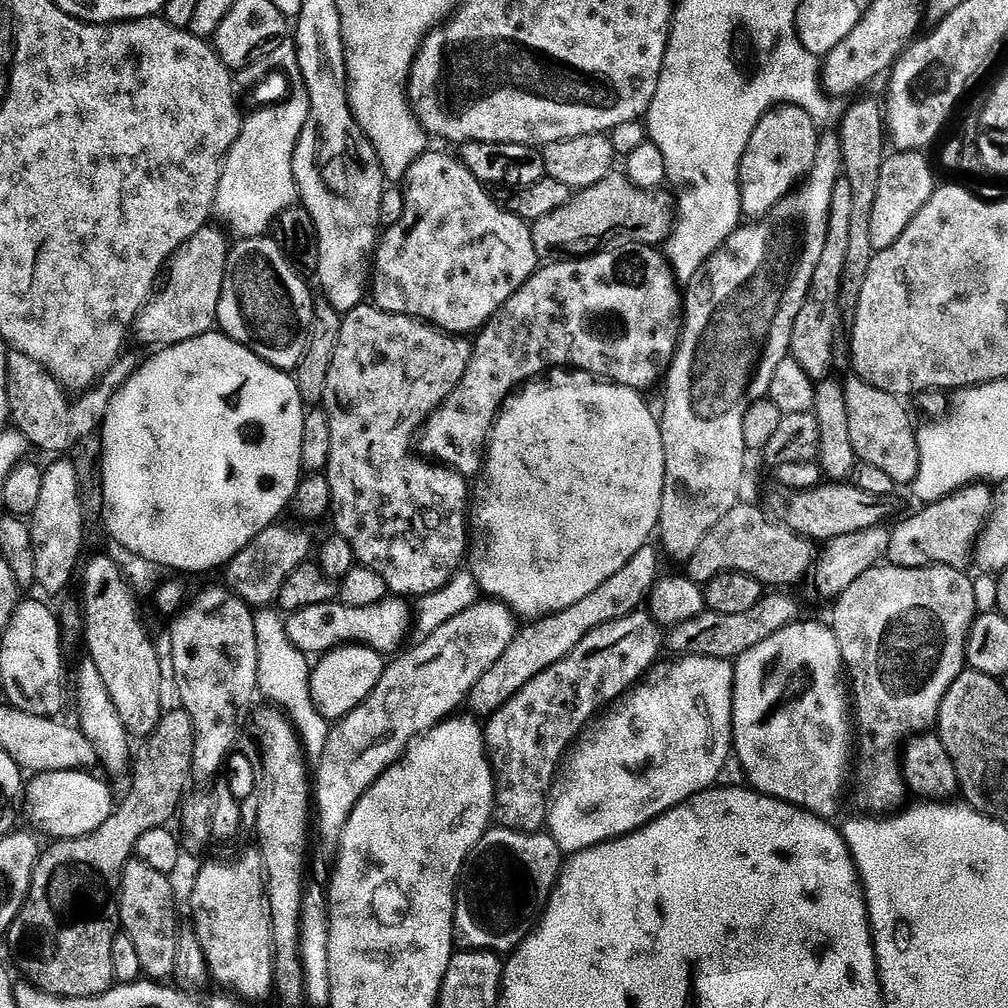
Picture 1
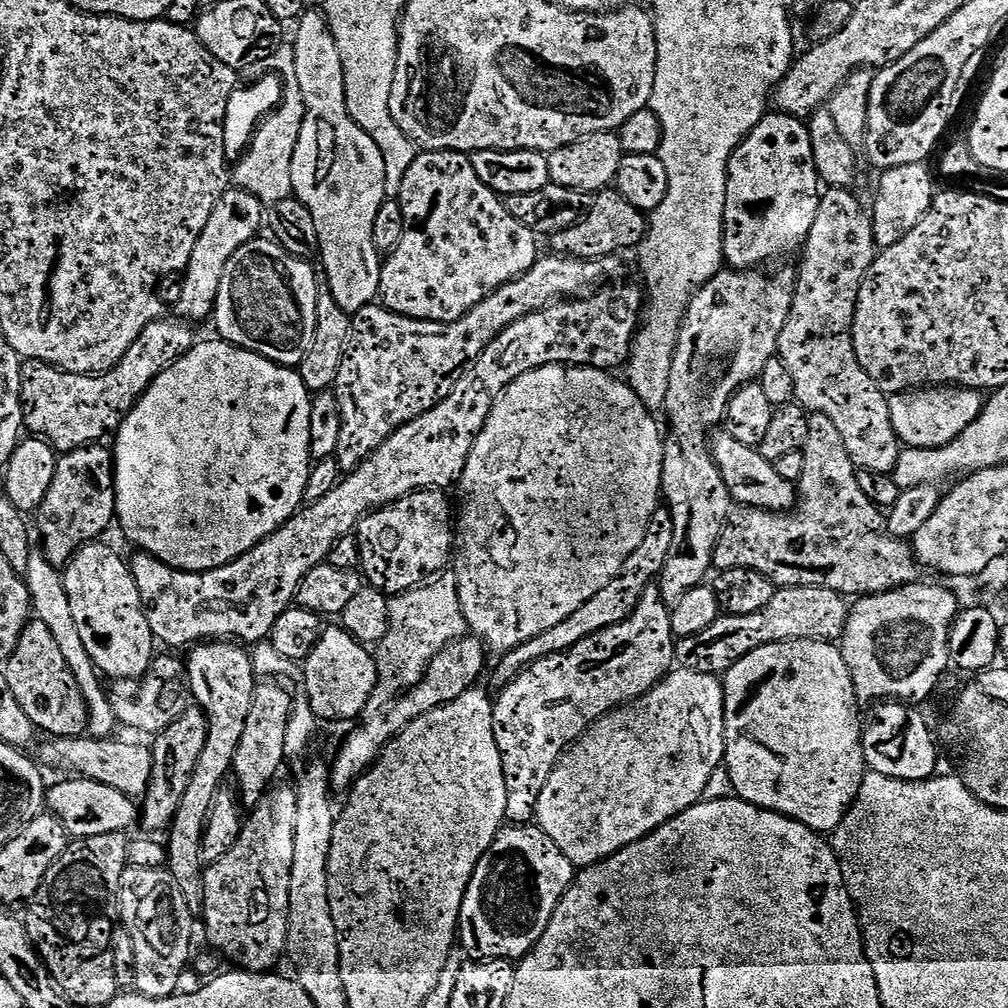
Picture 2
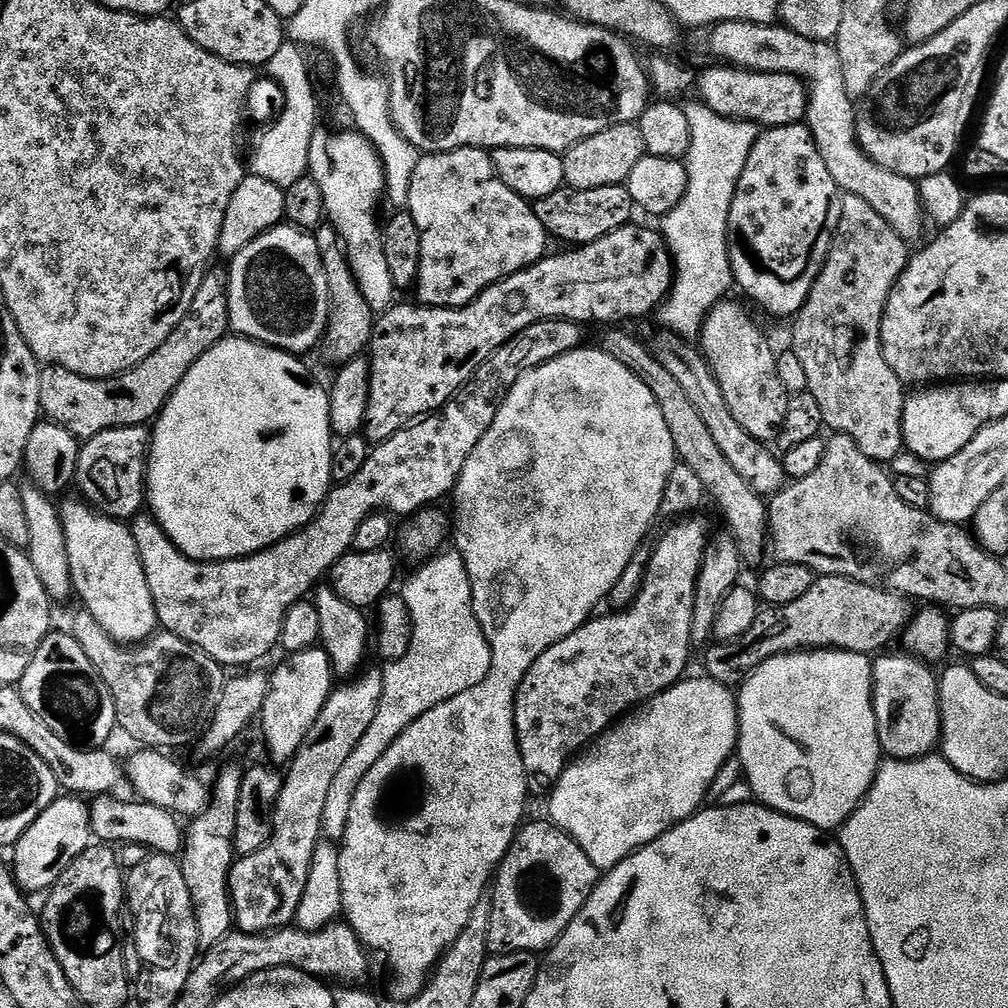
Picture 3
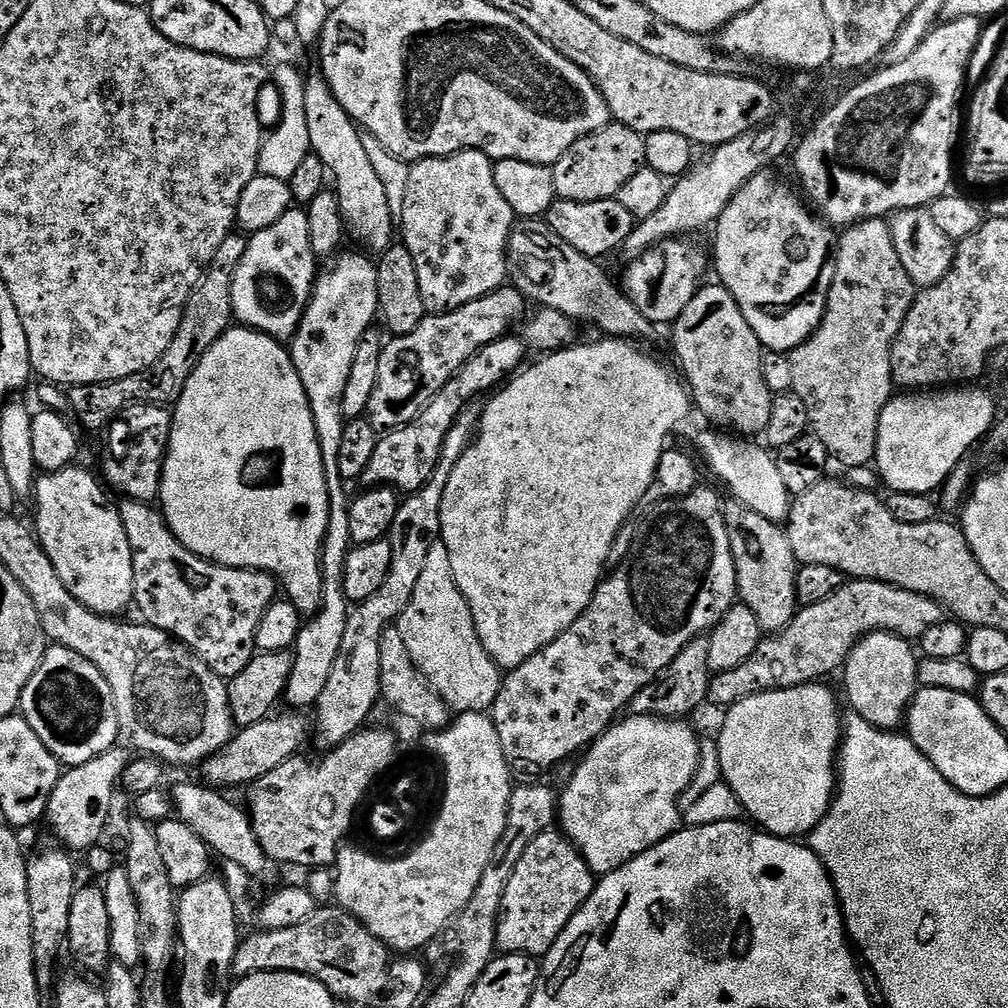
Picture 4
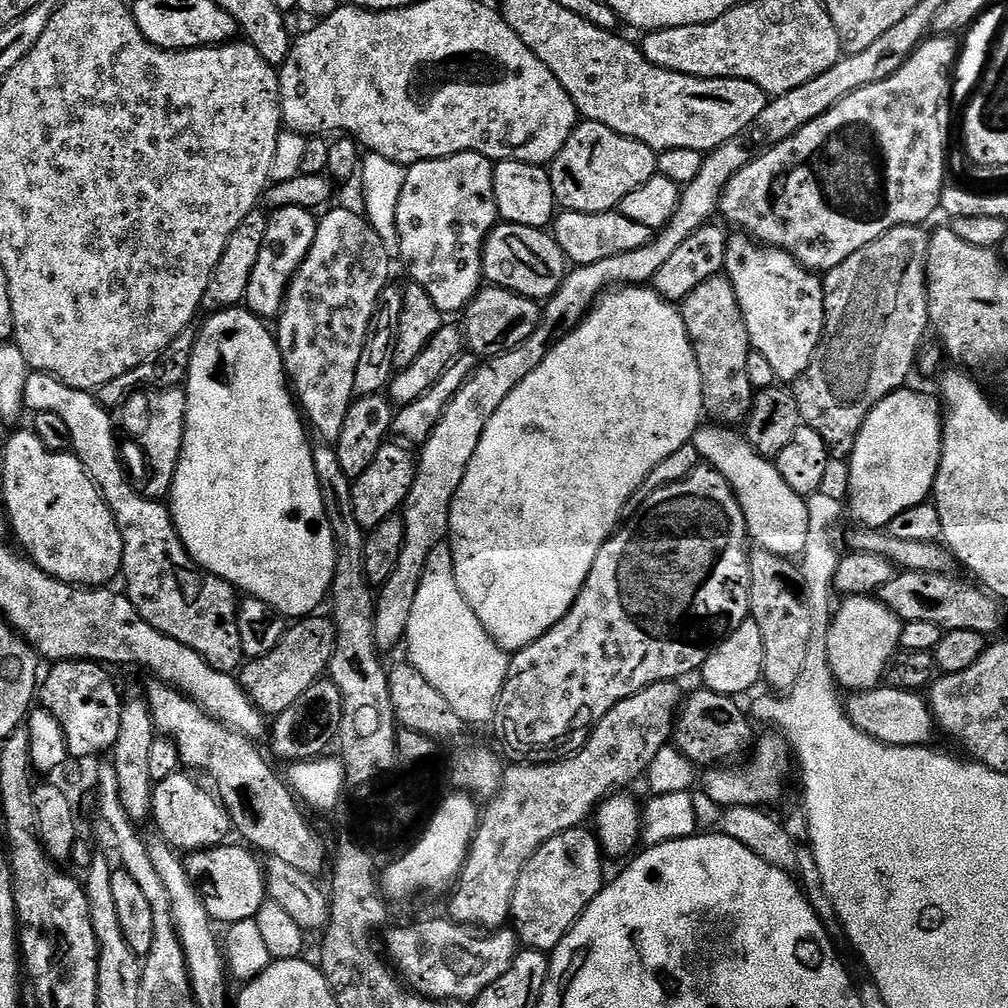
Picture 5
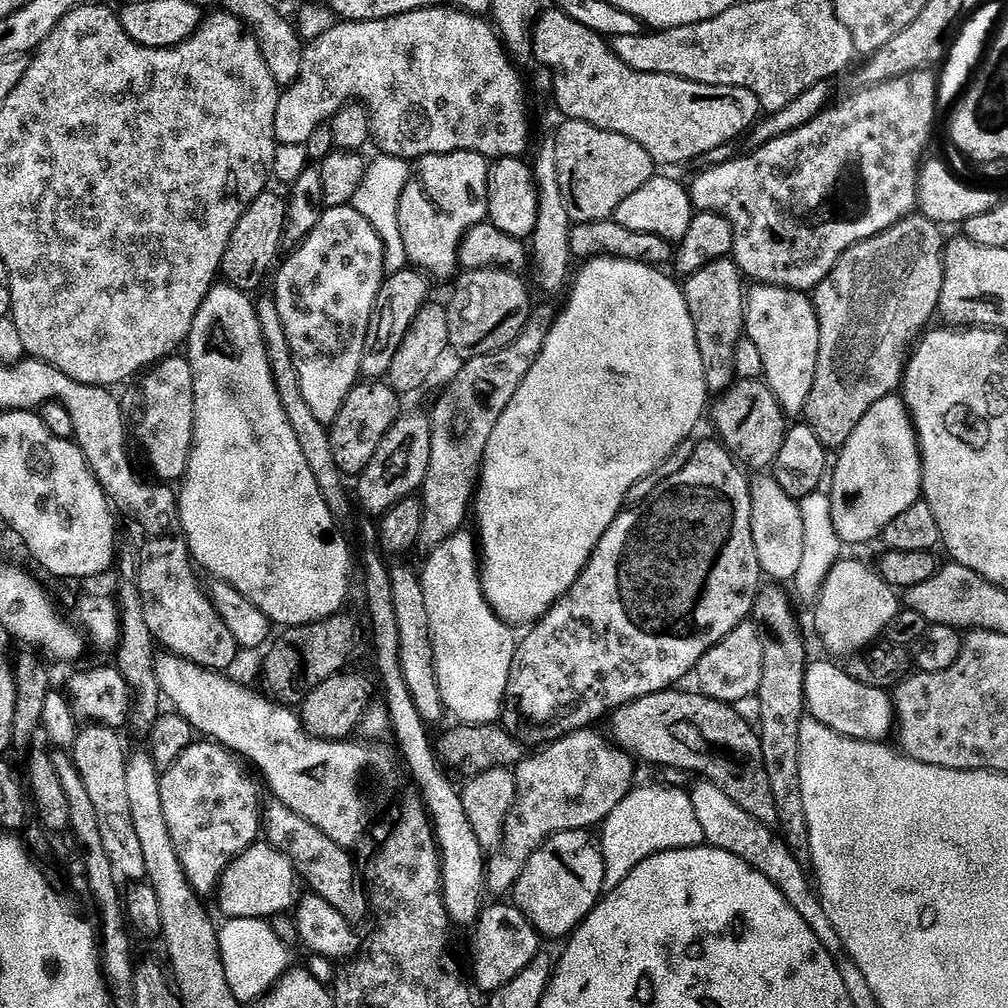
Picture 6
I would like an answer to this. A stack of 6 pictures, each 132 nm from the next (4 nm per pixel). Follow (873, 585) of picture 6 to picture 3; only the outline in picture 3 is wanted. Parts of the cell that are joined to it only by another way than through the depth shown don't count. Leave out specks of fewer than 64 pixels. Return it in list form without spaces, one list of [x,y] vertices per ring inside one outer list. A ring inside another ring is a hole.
[[[877,655],[876,665],[870,668],[870,709],[881,753],[894,760],[925,759],[940,737],[940,710],[934,699],[933,681],[929,681],[917,659],[884,655]]]

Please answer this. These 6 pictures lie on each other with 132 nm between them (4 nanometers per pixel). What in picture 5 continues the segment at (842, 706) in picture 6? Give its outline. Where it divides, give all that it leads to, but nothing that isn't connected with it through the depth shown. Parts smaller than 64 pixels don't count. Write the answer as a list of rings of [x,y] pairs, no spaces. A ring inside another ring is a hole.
[[[891,686],[872,688],[847,697],[845,708],[848,717],[867,736],[895,748],[923,747],[929,745],[936,734],[935,720],[923,695],[917,691]]]

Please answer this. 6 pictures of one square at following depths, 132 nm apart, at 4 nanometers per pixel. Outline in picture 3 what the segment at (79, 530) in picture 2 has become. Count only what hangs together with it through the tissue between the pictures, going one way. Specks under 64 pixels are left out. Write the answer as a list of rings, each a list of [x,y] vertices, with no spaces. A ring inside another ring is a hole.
[[[147,427],[111,428],[98,434],[81,447],[76,467],[75,491],[80,491],[83,503],[93,507],[102,516],[111,516],[121,522],[131,521],[141,515],[140,507],[146,504],[146,457],[150,447],[150,432]]]

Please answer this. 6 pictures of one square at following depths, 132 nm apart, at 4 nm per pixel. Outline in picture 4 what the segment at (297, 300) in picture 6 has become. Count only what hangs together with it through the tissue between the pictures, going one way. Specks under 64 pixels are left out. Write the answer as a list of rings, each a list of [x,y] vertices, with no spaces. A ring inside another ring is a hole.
[[[341,251],[325,267],[329,268],[317,275],[302,322],[290,341],[294,370],[298,370],[298,378],[302,378],[302,386],[310,402],[328,487],[328,528],[321,544],[320,560],[323,602],[310,618],[313,619],[309,623],[307,621],[296,636],[291,674],[284,695],[285,701],[288,700],[291,703],[289,705],[294,708],[311,707],[321,696],[340,652],[350,611],[350,602],[342,590],[345,560],[352,548],[348,513],[350,496],[344,493],[346,481],[340,477],[336,467],[346,423],[342,410],[342,393],[346,390],[347,379],[350,378],[350,366],[354,366],[358,342],[362,342],[364,335],[373,327],[372,319],[377,319],[380,310],[377,261],[371,255],[368,256],[363,256],[360,252]]]

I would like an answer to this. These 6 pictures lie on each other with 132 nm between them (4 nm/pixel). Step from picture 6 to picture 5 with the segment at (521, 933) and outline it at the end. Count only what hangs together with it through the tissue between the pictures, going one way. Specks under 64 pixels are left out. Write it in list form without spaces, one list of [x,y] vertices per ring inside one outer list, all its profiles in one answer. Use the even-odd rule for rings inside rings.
[[[420,920],[417,924],[410,924],[406,928],[387,929],[388,937],[384,944],[388,947],[387,959],[402,977],[409,988],[428,997],[429,1000],[457,1000],[462,1006],[471,1005],[490,986],[490,982],[498,982],[506,970],[514,962],[514,958],[521,952],[522,945],[516,937],[516,929],[505,926],[489,931],[485,934],[475,927],[466,924],[455,924],[452,920]]]

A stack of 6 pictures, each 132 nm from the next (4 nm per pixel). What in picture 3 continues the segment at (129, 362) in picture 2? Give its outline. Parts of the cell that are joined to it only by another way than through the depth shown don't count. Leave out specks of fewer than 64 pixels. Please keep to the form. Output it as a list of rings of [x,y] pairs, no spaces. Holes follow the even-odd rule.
[[[209,270],[204,273],[204,284],[198,290],[190,310],[174,326],[170,338],[150,354],[138,366],[120,373],[118,376],[110,376],[106,380],[92,380],[89,376],[79,376],[70,370],[66,370],[57,364],[50,364],[40,369],[40,385],[38,394],[40,395],[41,413],[51,423],[65,428],[70,435],[76,437],[81,442],[93,440],[98,434],[102,434],[111,428],[138,428],[155,421],[160,415],[160,411],[166,406],[166,402],[174,394],[174,390],[190,374],[194,362],[202,358],[202,354],[210,351],[215,344],[219,344],[230,332],[230,310],[228,309],[228,274],[227,271],[215,272]]]

